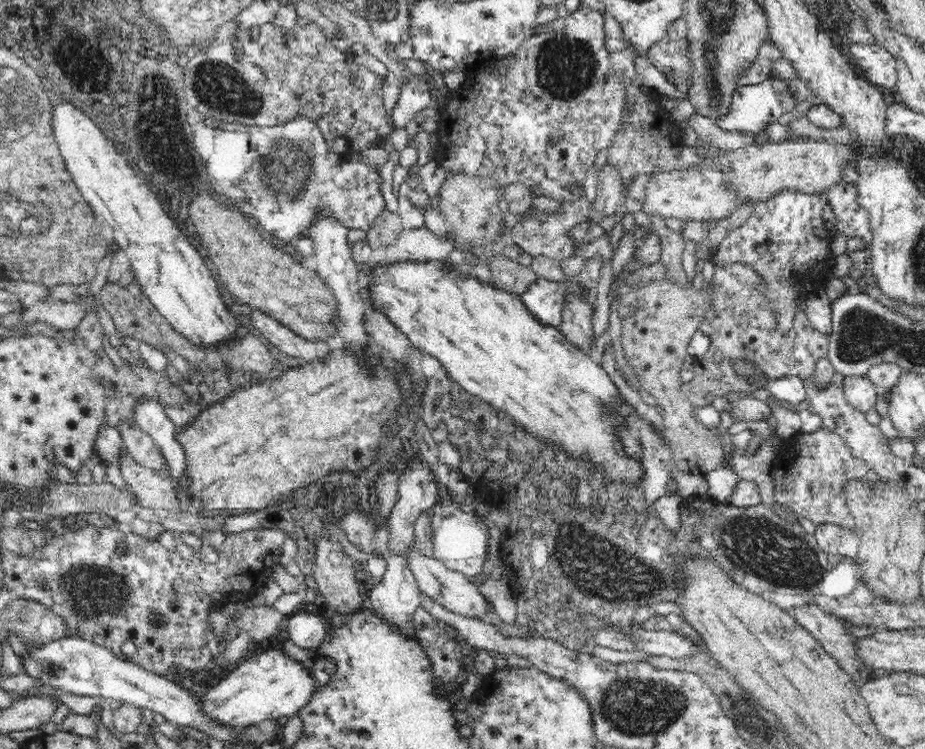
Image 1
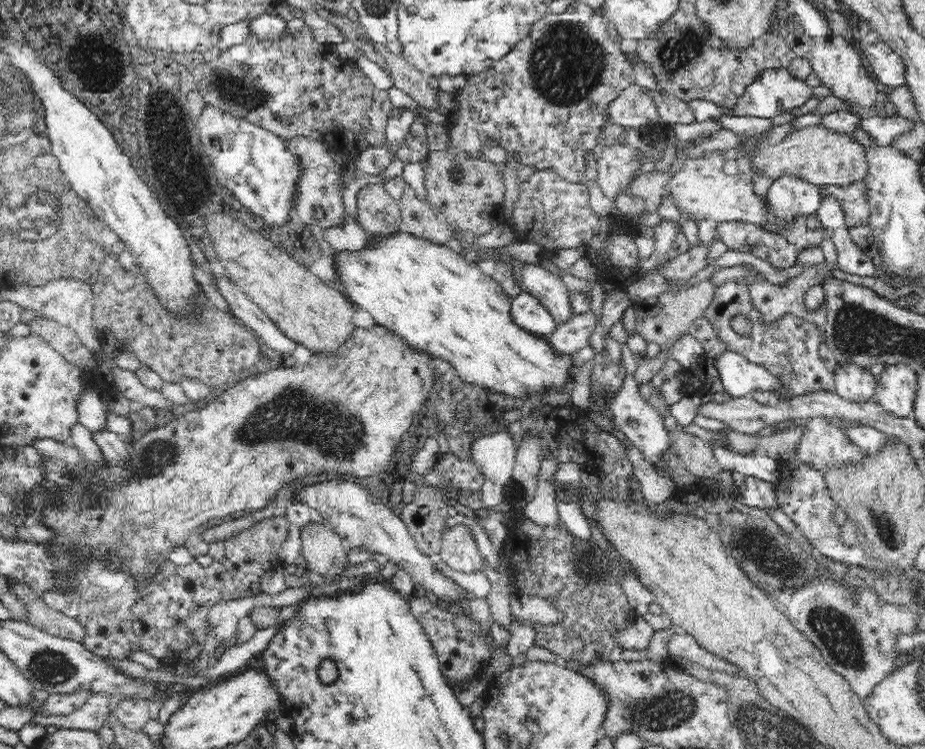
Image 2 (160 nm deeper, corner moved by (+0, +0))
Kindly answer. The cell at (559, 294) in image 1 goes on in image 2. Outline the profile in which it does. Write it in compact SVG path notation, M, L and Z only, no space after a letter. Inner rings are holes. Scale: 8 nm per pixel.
M523 290L513 297L512 305L514 320L524 328L550 336L557 329L557 322L550 311L541 303L541 299L529 290Z

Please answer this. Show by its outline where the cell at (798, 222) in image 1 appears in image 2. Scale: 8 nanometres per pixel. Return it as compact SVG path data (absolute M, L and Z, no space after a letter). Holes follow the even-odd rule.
M779 178L772 182L767 192L763 194L765 222L762 225L756 225L757 229L767 234L785 235L786 228L794 226L798 219L816 215L821 199L820 192L814 185L800 181L800 179Z

